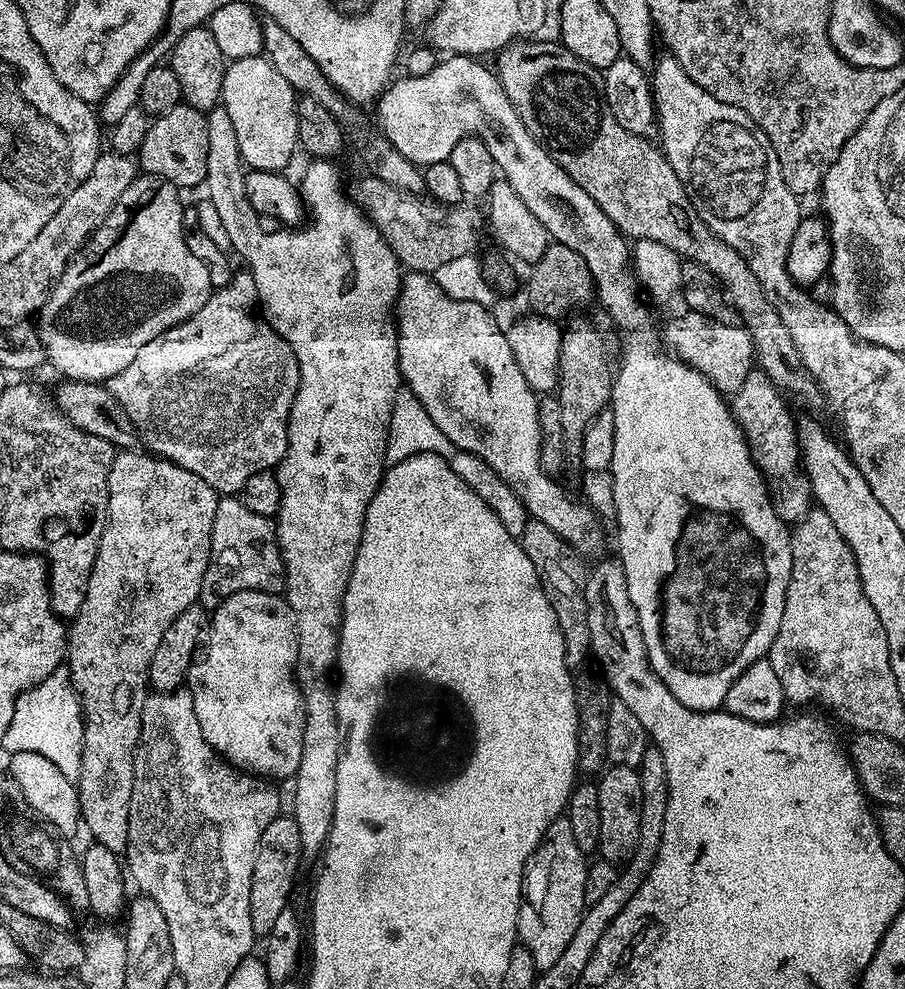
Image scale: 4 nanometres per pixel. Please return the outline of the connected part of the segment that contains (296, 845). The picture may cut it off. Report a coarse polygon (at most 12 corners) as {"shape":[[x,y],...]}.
{"shape":[[291,814],[262,830],[250,882],[253,937],[267,938],[296,884]]}

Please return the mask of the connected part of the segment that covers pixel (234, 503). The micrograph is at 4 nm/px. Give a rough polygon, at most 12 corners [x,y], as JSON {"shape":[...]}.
{"shape":[[220,496],[199,603],[284,592],[276,525]]}

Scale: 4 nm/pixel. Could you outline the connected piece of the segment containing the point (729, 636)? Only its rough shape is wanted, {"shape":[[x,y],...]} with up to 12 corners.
{"shape":[[449,55],[380,94],[419,168],[479,137],[592,275],[618,559],[654,674],[717,711],[765,659],[789,525],[629,241]]}

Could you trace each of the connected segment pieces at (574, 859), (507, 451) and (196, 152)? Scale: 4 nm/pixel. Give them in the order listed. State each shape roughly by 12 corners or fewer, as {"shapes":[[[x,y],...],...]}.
{"shapes":[[[566,818],[524,867],[516,927],[537,969],[584,917],[586,854]],[[408,272],[400,379],[581,557],[601,517],[542,470],[537,393],[489,309]],[[185,103],[155,117],[138,164],[181,190],[206,178],[208,117]]]}

